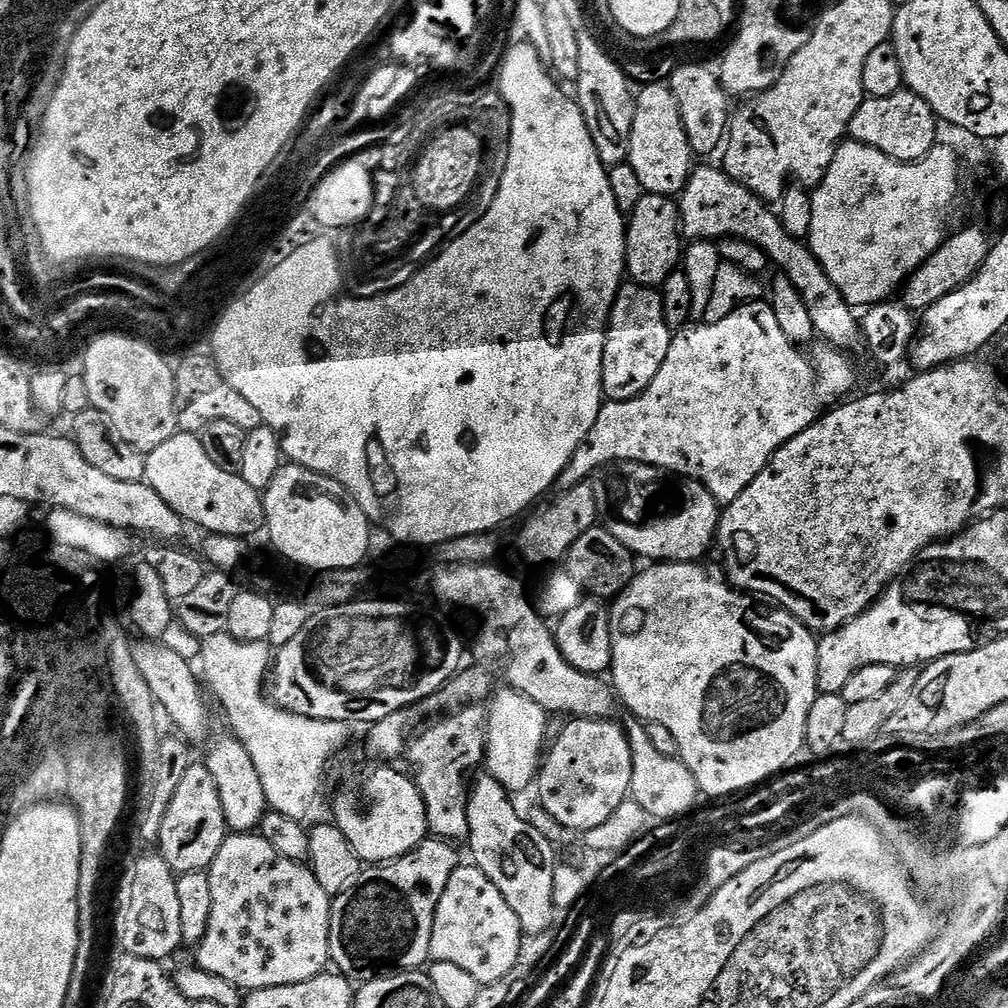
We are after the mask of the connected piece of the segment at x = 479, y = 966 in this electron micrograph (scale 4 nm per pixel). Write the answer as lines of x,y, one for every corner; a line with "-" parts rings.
458,866
454,874
450,874
450,882
446,882
446,890
434,914
434,926
430,938
431,959
466,970
481,986
493,984
498,982
498,978
506,978
506,974
514,970
514,966
522,958
520,943
523,940
526,940
526,933
518,922
518,914
510,910
510,902
506,902
502,890
498,890
498,886
494,886
494,882
490,882
490,878
486,878
486,874
482,874
480,868

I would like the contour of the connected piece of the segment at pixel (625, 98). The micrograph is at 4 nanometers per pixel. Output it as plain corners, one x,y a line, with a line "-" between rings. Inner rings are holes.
587,30
578,34
580,51
580,77
574,82
575,99
580,105
590,138
594,138
594,150
608,168
627,161
630,154
630,130
634,130
636,98
634,88
628,85
628,76
608,57
608,52

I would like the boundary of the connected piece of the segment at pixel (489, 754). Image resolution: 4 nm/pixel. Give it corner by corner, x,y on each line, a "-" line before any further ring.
507,686
501,688
501,692
499,689
491,697
486,708
484,759
487,775
493,776
500,784
512,786
515,780
524,780
528,772
535,773
539,769
546,748
544,735
548,732
550,716
542,706
538,706
538,702
526,698
526,694

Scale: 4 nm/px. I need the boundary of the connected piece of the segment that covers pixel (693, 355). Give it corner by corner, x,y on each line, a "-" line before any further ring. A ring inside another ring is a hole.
751,300
736,308
734,314
726,314
722,322
696,322
679,329
672,337
662,370
654,374
654,382
646,386
641,396
603,404
594,426
590,426
590,434
582,438
574,458
562,470
559,487
573,488
591,481
599,468
625,460
628,466
658,468
696,480
710,490
716,501
727,506
762,474
770,458
790,438
802,434
825,412
837,407
856,384
856,368
844,357
847,355
839,348
820,346
824,348
818,349
811,360
804,353
807,351
786,338
778,318
774,318
771,303

